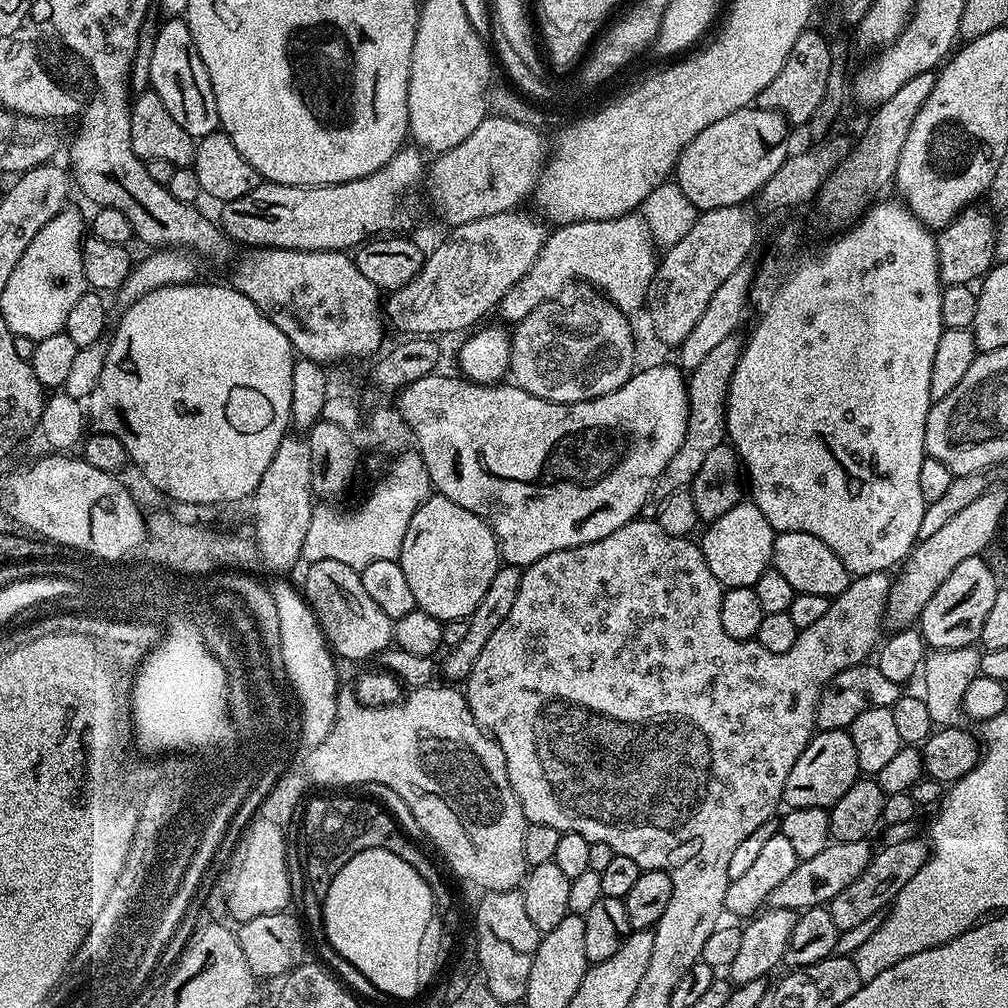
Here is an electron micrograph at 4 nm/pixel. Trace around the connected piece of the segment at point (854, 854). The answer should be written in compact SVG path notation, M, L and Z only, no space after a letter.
M868 840L858 842L829 842L822 850L822 854L814 854L814 858L806 858L799 861L796 868L786 879L770 894L768 908L788 908L791 912L799 913L805 908L819 908L831 904L832 899L854 878L866 870L866 866L872 860L874 848L871 848Z

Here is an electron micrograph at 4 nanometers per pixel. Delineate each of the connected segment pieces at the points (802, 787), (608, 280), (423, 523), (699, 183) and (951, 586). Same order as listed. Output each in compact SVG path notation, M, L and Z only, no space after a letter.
M823 730L817 731L809 740L806 750L794 762L794 770L790 770L790 778L786 778L783 803L788 808L827 808L832 805L854 786L861 775L858 766L858 753L854 751L851 731Z
M629 214L617 220L583 220L561 224L549 231L544 249L534 264L500 299L498 313L503 323L514 326L542 302L555 300L573 282L583 282L603 294L619 312L633 314L644 304L652 280L658 276L658 248L643 215Z
M432 494L418 506L406 538L402 538L398 562L414 593L417 609L441 622L467 620L482 602L486 590L490 590L490 582L502 566L492 527L478 514L462 510L458 502L450 502L439 494Z
M755 106L734 110L734 114L718 118L714 126L706 126L698 138L681 150L674 182L700 212L743 205L774 178L778 166L782 166L785 156L789 155L788 131L788 121L774 110Z
M981 555L966 558L953 572L938 591L934 598L926 602L922 610L918 627L924 636L924 643L932 650L954 650L955 648L971 648L979 641L982 634L982 622L998 591L997 578Z

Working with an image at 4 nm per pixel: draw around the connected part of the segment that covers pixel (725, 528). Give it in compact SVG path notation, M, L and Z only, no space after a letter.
M751 502L735 504L726 514L722 514L707 525L704 537L698 543L706 558L706 566L714 578L725 588L751 588L762 578L762 574L772 564L772 551L776 532L766 522L766 514Z

